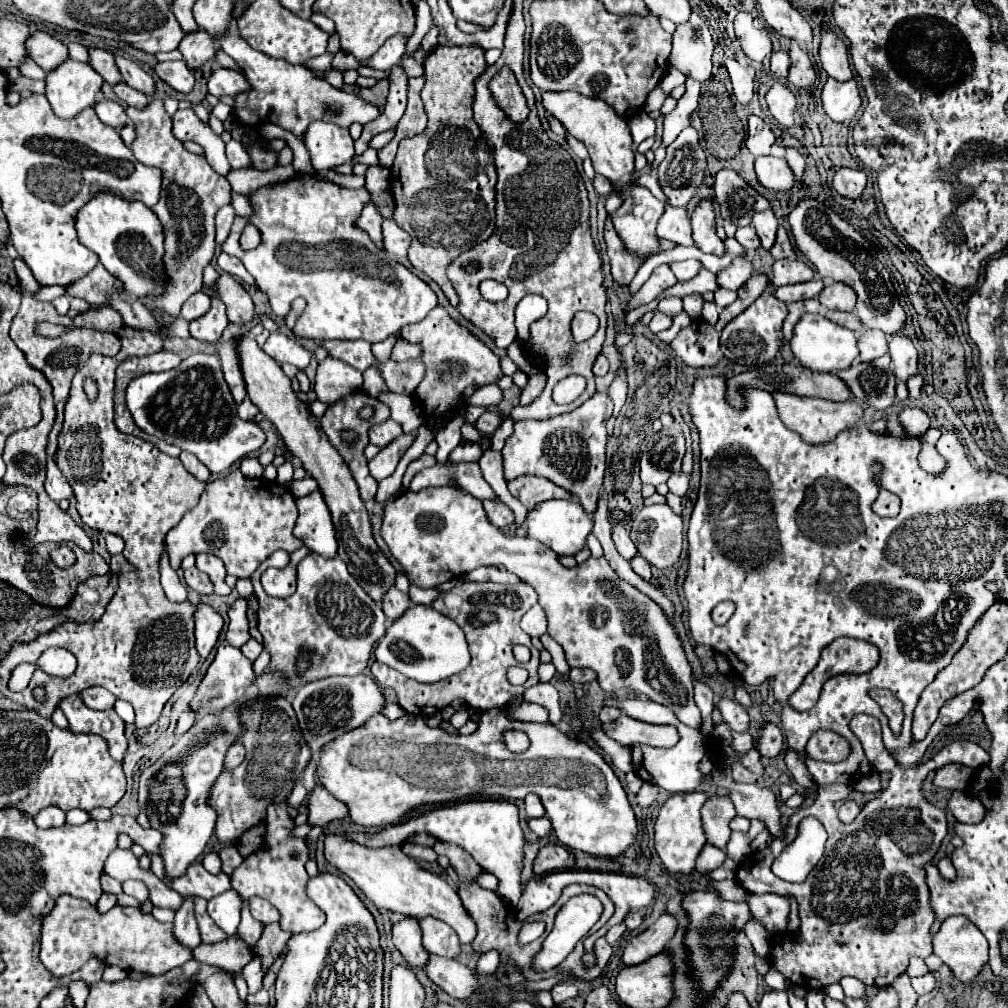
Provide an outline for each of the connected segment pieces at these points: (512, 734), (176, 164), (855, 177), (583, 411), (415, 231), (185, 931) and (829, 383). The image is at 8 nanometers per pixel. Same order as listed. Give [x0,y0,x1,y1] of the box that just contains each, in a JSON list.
[[504,731,530,753],[126,99,230,315],[834,167,866,199],[502,393,613,515],[390,47,494,305],[174,895,200,949],[726,363,852,409]]

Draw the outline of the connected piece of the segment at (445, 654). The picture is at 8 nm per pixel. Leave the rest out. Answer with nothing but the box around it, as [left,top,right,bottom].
[374,605,470,683]

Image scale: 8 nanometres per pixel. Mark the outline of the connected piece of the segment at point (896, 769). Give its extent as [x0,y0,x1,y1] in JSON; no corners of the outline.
[736,715,990,991]

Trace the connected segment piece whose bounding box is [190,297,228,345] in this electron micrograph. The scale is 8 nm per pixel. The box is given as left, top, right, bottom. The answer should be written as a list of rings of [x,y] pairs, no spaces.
[[[214,297],[210,313],[206,313],[206,317],[200,317],[198,321],[190,323],[190,335],[200,343],[212,345],[212,343],[220,341],[226,325],[228,325],[228,319],[224,313],[224,305]]]

